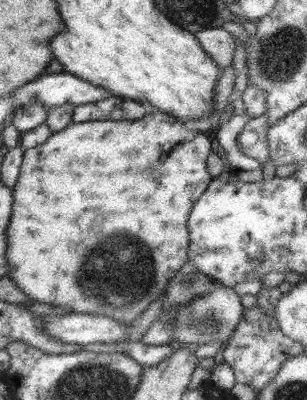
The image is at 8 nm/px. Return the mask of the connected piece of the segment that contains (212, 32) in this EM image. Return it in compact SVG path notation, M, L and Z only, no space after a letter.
M221 27L197 31L194 34L204 53L220 68L231 64L234 47L238 41Z

